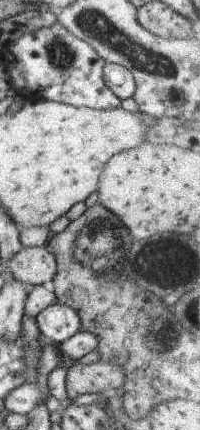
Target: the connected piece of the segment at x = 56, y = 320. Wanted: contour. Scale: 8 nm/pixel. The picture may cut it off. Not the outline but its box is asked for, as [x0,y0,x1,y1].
[35,301,81,346]

